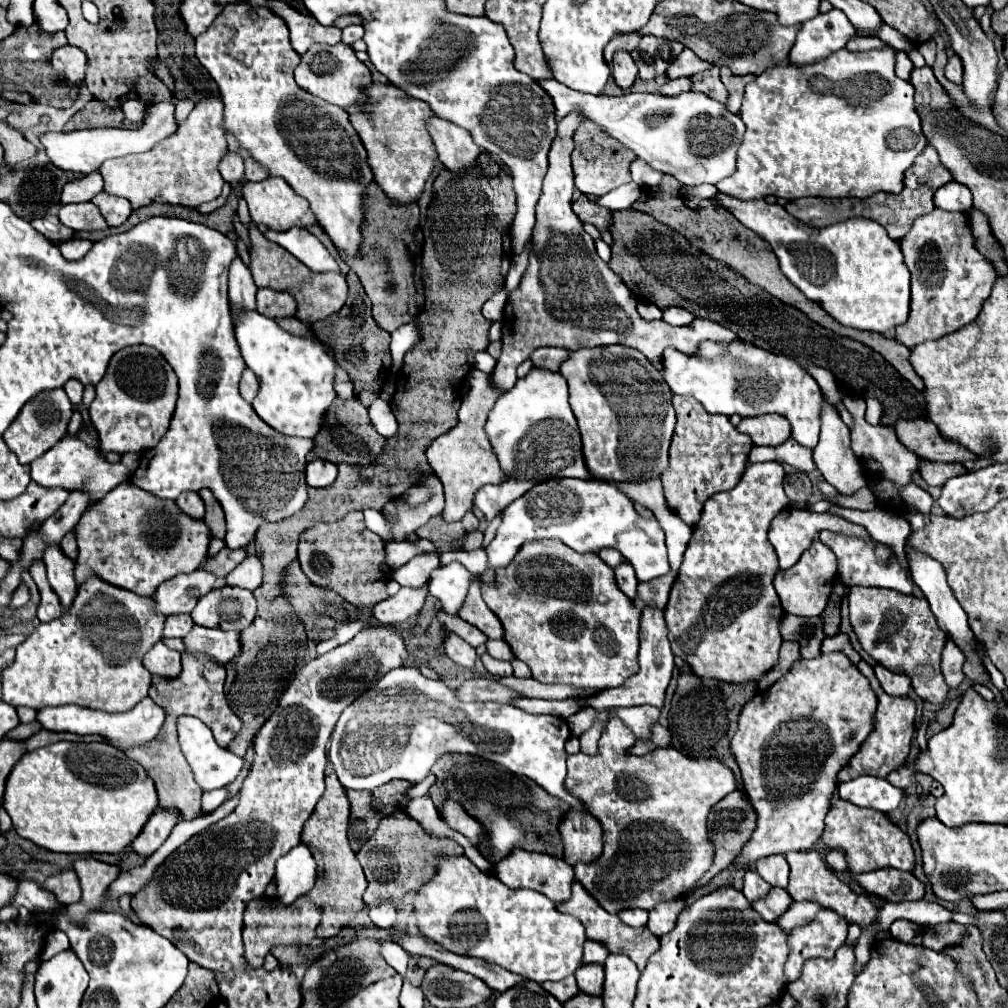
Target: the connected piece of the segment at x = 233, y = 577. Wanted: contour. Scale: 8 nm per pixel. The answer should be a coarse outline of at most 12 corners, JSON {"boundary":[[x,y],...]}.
{"boundary":[[256,555],[246,557],[226,583],[254,591],[262,583]]}

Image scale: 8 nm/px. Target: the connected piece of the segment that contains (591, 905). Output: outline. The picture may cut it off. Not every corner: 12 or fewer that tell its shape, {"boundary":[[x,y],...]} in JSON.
{"boundary":[[580,885],[556,907],[644,971],[660,939],[648,927],[628,927]]}

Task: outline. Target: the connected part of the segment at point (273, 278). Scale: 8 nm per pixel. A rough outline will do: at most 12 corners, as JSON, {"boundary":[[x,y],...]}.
{"boundary":[[248,225],[258,287],[286,291],[308,325],[342,309],[342,273],[314,273]]}

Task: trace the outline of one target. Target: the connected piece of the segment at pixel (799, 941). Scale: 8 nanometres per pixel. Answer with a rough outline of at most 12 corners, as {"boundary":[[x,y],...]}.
{"boundary":[[834,909],[788,933],[784,981],[812,957],[832,959],[850,923]]}

